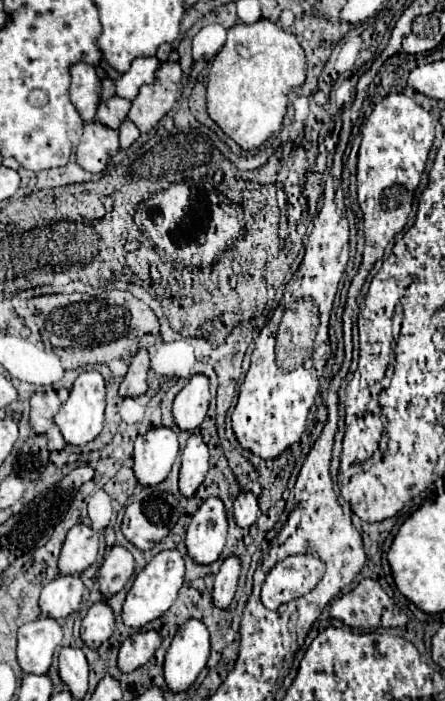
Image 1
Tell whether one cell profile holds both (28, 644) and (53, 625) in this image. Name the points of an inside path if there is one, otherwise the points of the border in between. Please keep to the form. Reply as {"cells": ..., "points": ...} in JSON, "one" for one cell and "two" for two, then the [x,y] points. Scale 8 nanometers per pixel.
{"cells":"one","points":[[41,637]]}

